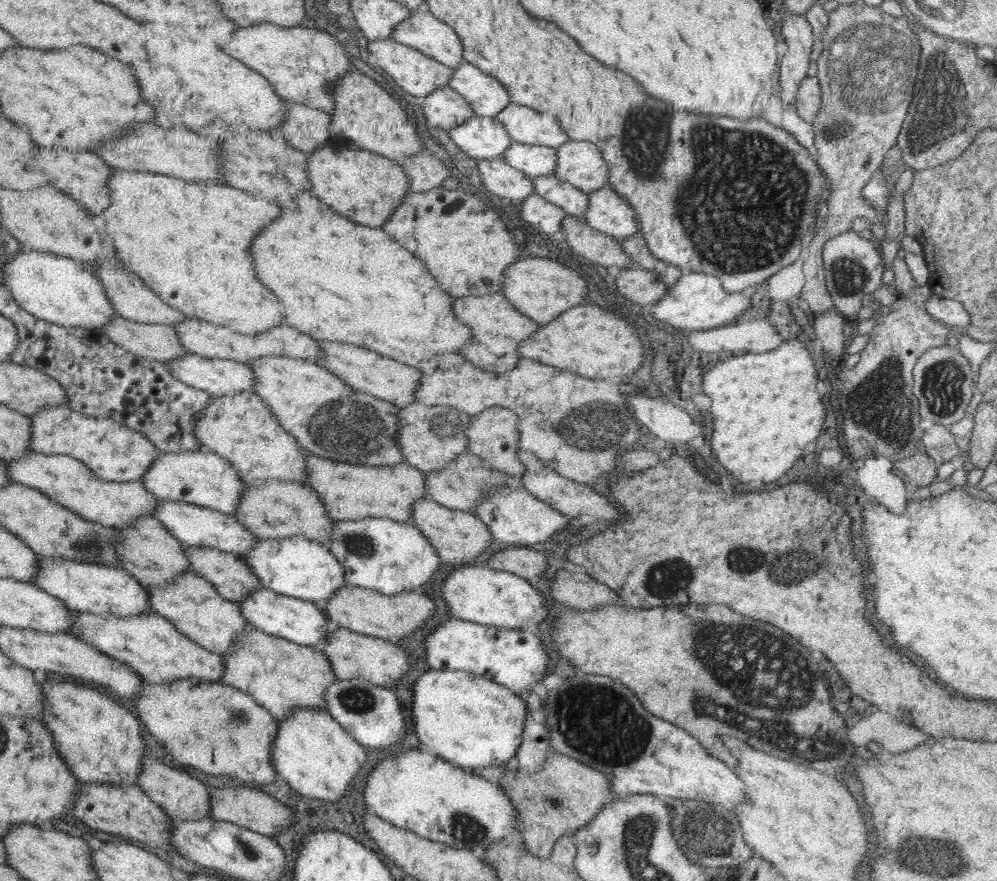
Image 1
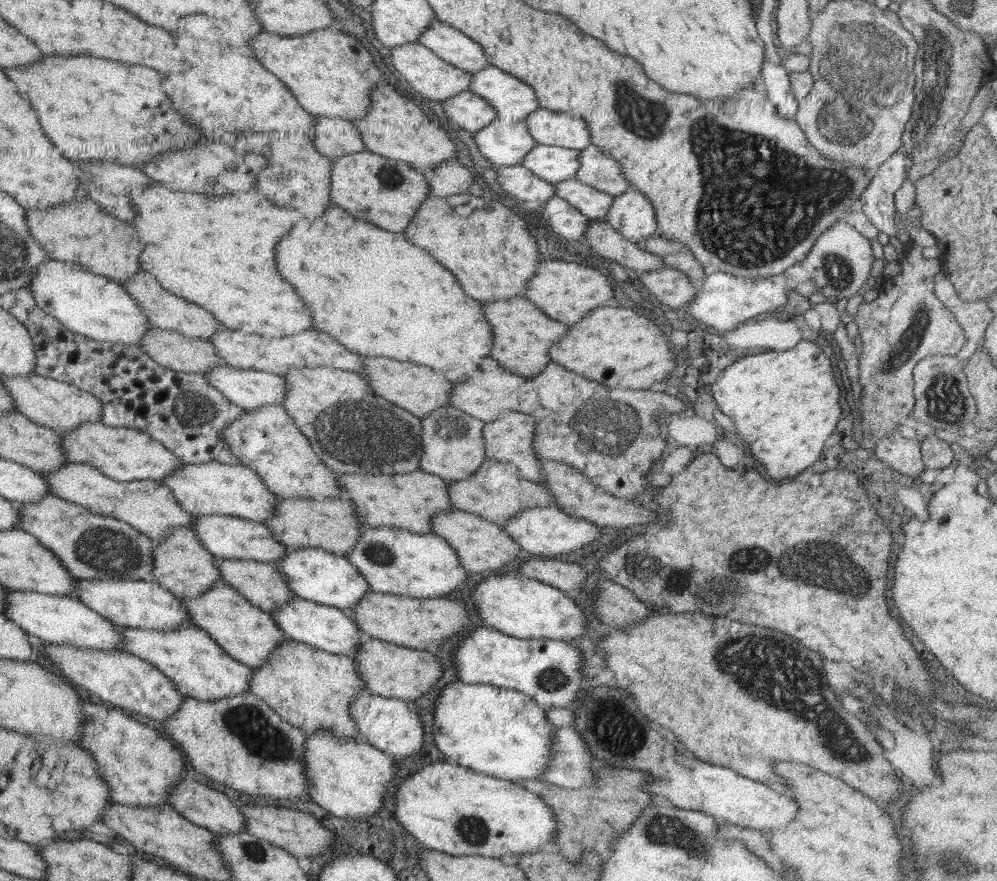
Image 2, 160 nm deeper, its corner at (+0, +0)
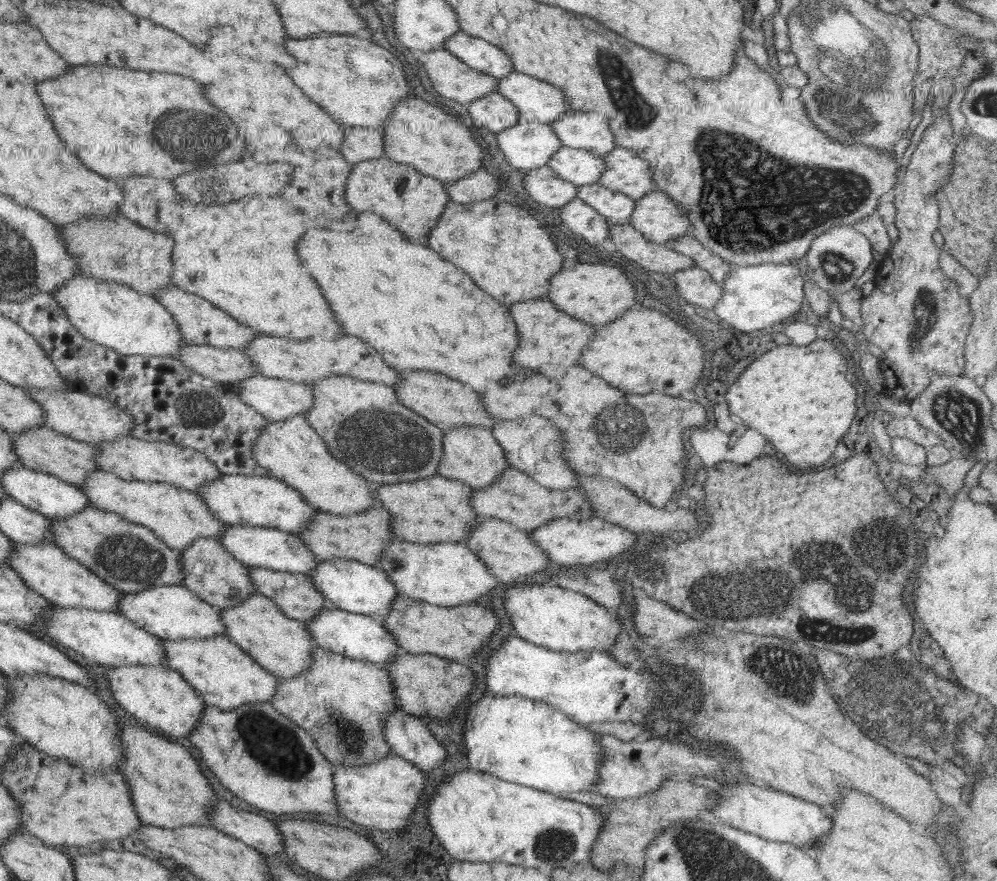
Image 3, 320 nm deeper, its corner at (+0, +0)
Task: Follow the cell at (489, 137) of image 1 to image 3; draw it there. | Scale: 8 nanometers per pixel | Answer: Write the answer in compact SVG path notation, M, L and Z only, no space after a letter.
M517 122L497 133L495 140L505 162L524 172L547 165L551 154L563 148L549 125L536 122Z

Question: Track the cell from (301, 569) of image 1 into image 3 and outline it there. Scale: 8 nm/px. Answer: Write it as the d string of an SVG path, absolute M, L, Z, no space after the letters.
M334 558L334 560L320 560L307 576L312 578L313 586L326 598L329 606L347 613L361 614L381 619L389 613L391 603L396 598L395 585L388 579L387 573L375 566Z

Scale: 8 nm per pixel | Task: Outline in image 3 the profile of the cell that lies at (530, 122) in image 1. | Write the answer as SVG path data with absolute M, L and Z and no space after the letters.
M569 110L558 116L549 126L551 132L555 132L555 138L559 138L562 147L591 151L599 157L615 148L613 134L608 129L608 117L601 112Z

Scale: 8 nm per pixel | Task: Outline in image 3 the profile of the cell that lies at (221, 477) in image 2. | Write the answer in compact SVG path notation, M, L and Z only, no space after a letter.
M222 474L204 484L197 493L208 509L224 524L273 528L297 534L312 522L317 510L304 502L300 492L273 477L247 476L246 474Z

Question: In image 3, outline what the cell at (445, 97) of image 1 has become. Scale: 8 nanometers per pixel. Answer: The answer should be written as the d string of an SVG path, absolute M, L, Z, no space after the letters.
M498 92L476 98L467 104L467 110L475 126L483 127L491 133L499 133L520 122L520 114L510 100Z

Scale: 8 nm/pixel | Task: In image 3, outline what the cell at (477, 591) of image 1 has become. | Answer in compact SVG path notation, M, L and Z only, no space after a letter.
M516 584L505 591L504 607L516 637L555 652L593 650L605 653L615 645L617 635L623 633L614 609L601 606L580 592L565 590L555 584Z

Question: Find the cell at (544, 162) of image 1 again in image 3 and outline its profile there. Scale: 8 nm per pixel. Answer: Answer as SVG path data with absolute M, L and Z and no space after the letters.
M567 147L551 154L545 166L575 187L595 184L606 170L605 162L594 152Z

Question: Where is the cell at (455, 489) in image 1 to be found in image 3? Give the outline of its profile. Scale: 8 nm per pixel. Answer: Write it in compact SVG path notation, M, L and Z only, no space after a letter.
M513 466L502 470L498 479L489 486L472 489L470 507L477 518L499 519L526 532L539 528L554 518L570 517L575 520L585 520L594 516L590 502L581 489L577 487L565 490L545 488Z

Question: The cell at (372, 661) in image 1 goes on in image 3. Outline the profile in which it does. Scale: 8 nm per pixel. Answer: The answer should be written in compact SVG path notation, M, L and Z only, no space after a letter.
M400 652L394 660L385 664L385 672L391 680L397 706L405 713L417 717L427 716L449 722L463 700L471 694L475 676L462 662L443 659L431 654L411 655Z

